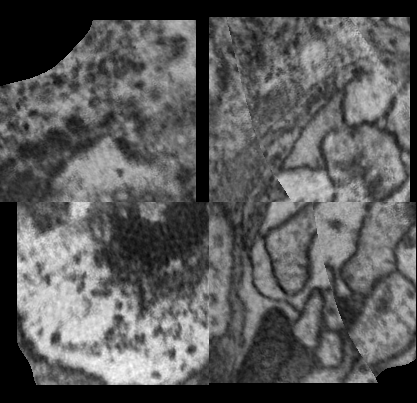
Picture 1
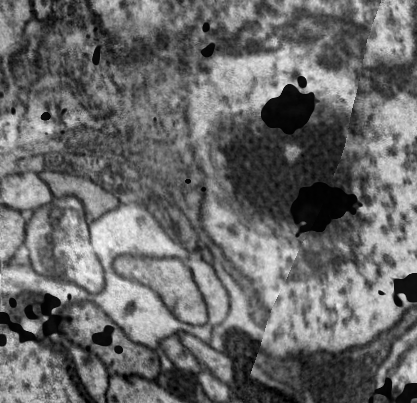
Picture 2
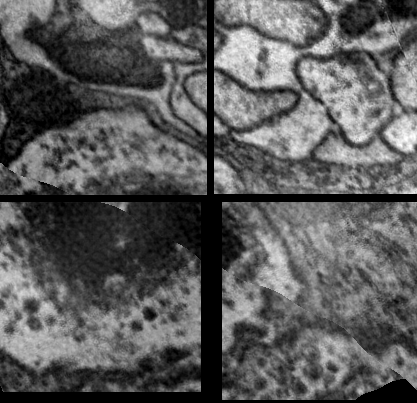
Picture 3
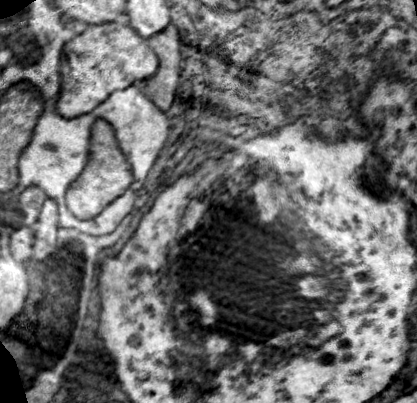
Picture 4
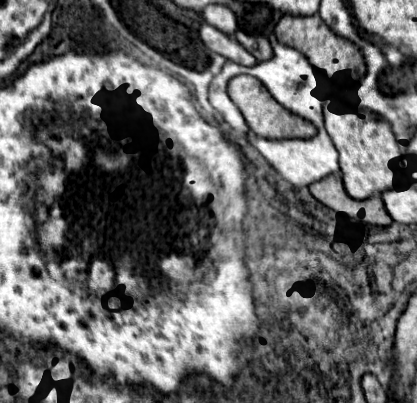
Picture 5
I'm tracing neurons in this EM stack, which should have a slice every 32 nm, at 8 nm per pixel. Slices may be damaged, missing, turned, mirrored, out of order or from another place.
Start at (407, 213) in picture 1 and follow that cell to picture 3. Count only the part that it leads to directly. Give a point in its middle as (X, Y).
(297, 21)

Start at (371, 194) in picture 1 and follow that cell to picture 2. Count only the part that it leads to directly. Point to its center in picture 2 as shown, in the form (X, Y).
(59, 239)

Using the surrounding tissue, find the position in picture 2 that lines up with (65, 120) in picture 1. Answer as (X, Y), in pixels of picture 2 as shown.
(258, 25)

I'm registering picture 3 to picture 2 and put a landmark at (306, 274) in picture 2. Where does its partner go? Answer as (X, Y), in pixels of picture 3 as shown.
(108, 188)

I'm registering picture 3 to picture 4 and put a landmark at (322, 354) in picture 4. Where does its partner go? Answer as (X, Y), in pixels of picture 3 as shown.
(35, 301)

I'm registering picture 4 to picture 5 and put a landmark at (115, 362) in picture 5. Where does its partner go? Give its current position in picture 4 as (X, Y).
(410, 264)

